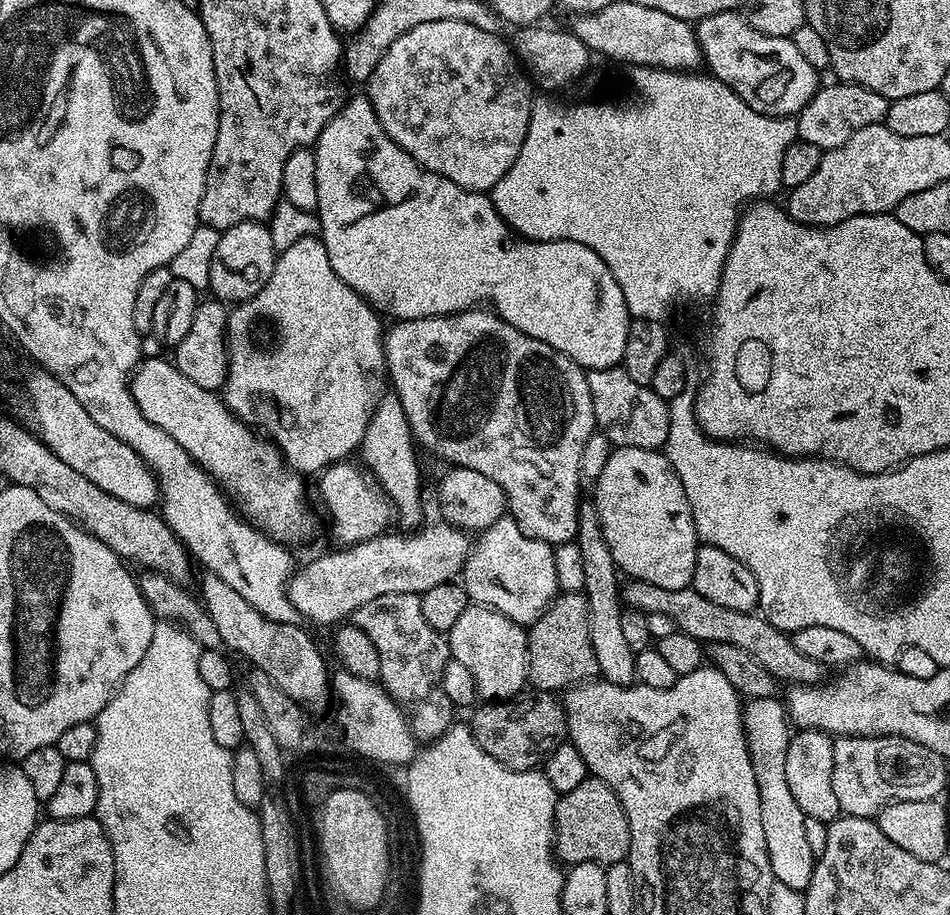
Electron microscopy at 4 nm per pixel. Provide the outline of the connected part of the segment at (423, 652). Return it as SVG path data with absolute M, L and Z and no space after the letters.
M382 594L382 598L373 598L371 602L358 606L350 622L373 640L378 650L378 659L382 661L379 683L384 685L390 698L394 698L394 702L403 708L404 715L408 717L408 725L412 727L412 733L416 735L417 741L431 742L439 739L440 735L454 723L452 717L454 709L450 698L446 698L444 689L444 671L450 659L448 637L434 630L434 626L426 622L426 618L422 615L420 597L414 594Z

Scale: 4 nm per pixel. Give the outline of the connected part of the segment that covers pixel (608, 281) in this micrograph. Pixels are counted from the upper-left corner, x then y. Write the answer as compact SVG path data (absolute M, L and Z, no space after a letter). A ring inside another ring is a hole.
M360 94L353 98L345 99L343 107L334 118L322 130L322 134L314 145L316 154L316 181L318 182L318 206L316 212L320 217L320 239L326 246L326 254L330 258L330 266L334 266L334 274L346 282L358 295L363 296L373 308L381 313L389 312L396 320L417 320L427 316L453 316L455 312L467 312L470 308L483 305L483 300L489 300L491 307L497 316L510 322L522 334L530 334L530 338L538 338L538 342L546 342L546 346L554 346L566 358L579 364L585 370L593 368L615 368L624 359L626 350L626 338L630 317L626 298L622 298L622 290L614 278L614 274L602 262L594 250L590 250L585 244L570 242L569 240L526 240L516 235L508 227L506 221L498 214L498 210L492 205L491 199L485 193L471 192L454 182L450 178L442 178L442 174L434 174L426 170L378 122L378 114L374 114L374 106L368 101L367 95Z

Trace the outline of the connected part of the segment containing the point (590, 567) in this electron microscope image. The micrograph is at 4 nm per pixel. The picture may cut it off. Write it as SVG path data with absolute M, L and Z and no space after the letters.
M581 503L574 543L582 550L583 569L586 570L582 592L588 598L590 642L594 646L594 654L600 667L599 675L611 684L631 684L636 680L636 653L630 650L622 630L622 580L610 554L610 546L602 534L600 515L595 503Z

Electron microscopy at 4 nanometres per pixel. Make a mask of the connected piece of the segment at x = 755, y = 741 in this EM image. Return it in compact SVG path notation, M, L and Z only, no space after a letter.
M775 697L748 700L743 705L744 733L750 750L750 766L754 766L754 778L760 791L762 806L762 834L766 834L766 850L775 883L790 886L790 890L803 893L807 888L814 857L810 845L804 837L804 815L790 794L790 785L786 782L786 750L792 741L790 717L785 707Z

